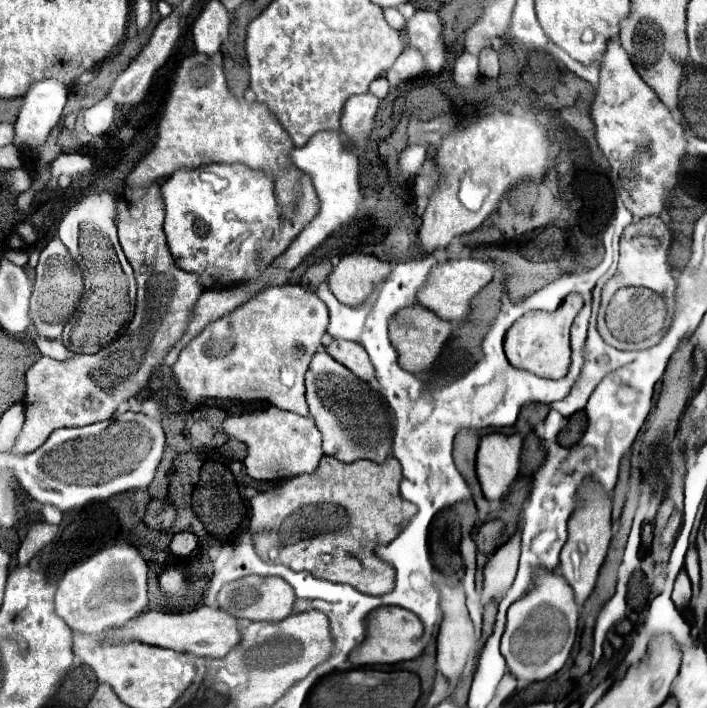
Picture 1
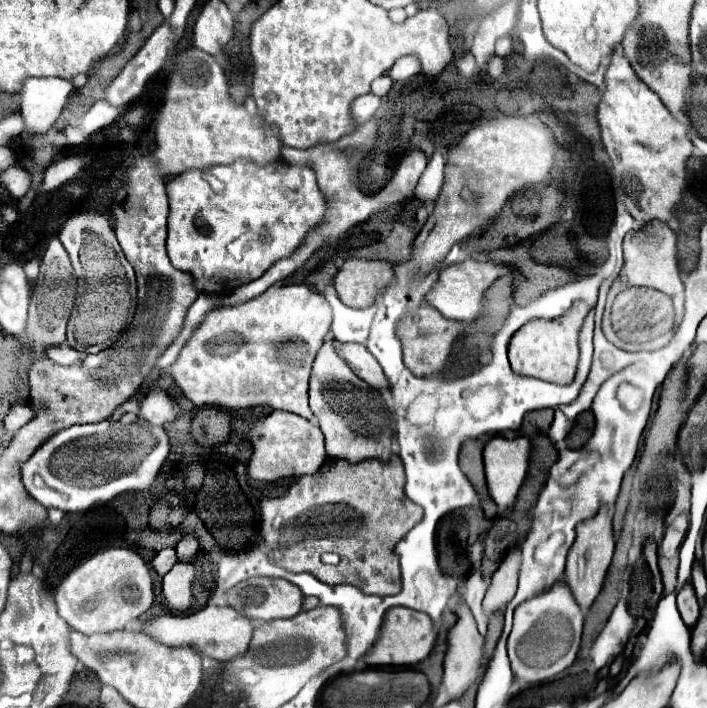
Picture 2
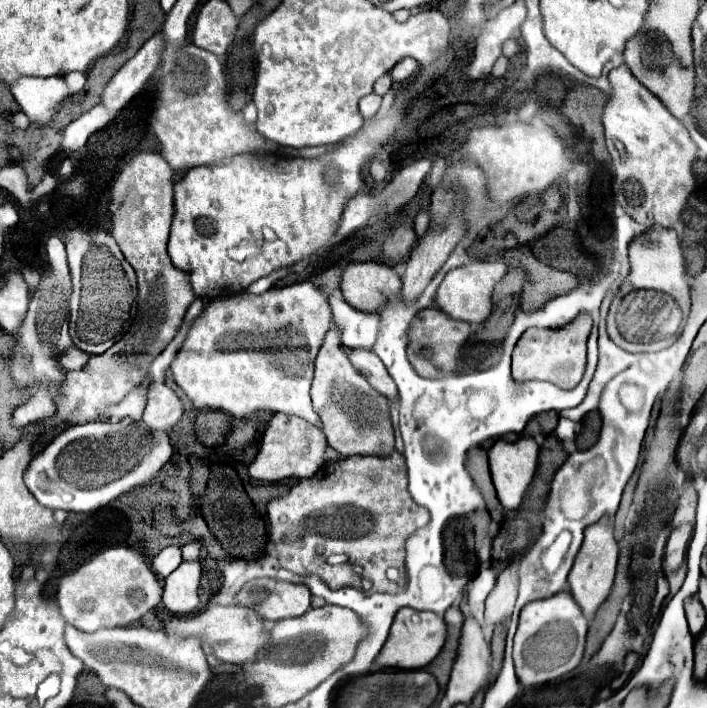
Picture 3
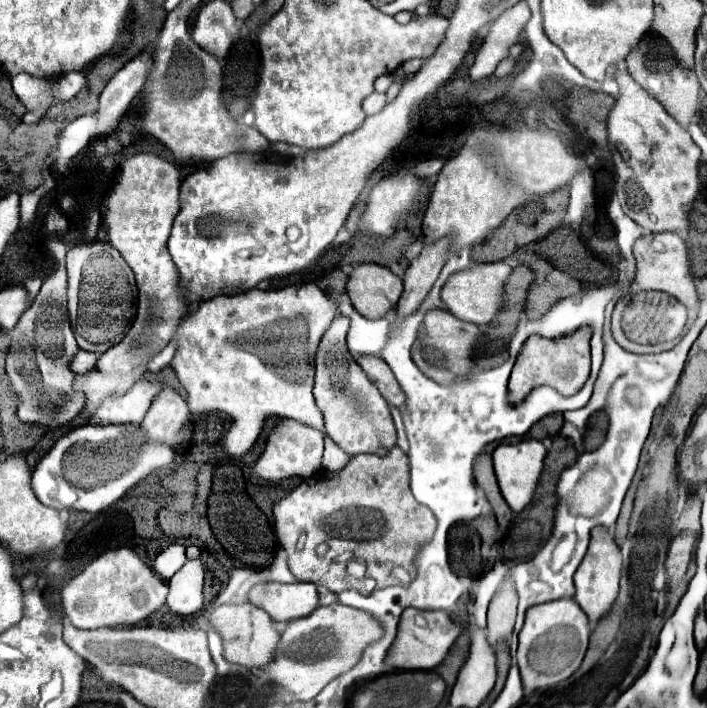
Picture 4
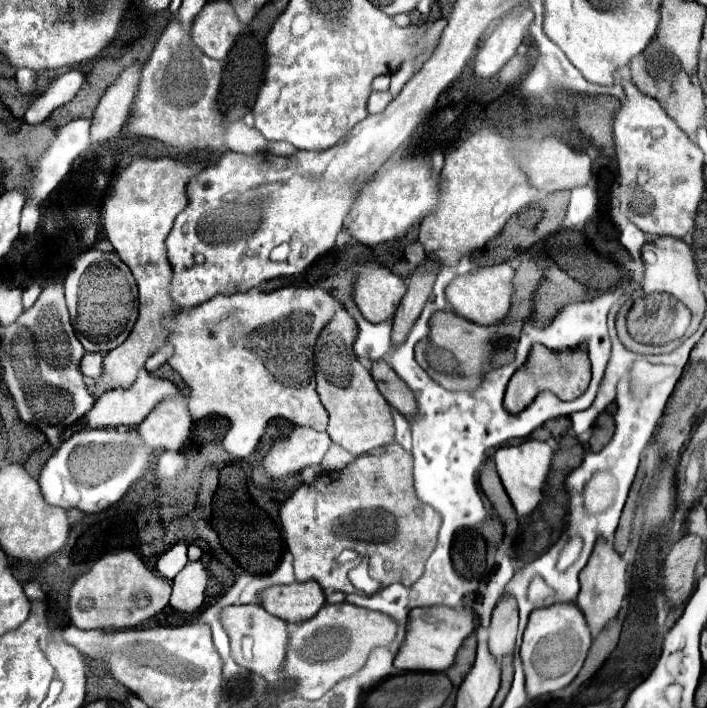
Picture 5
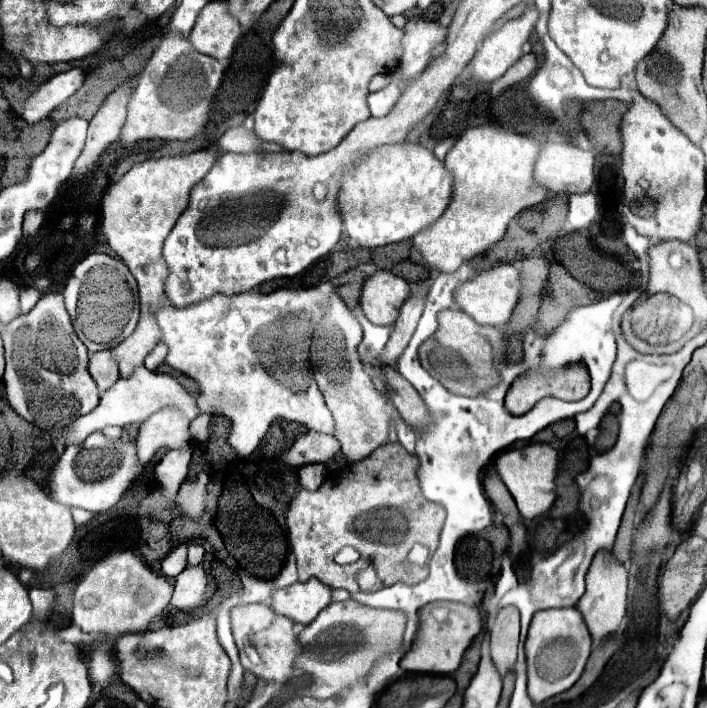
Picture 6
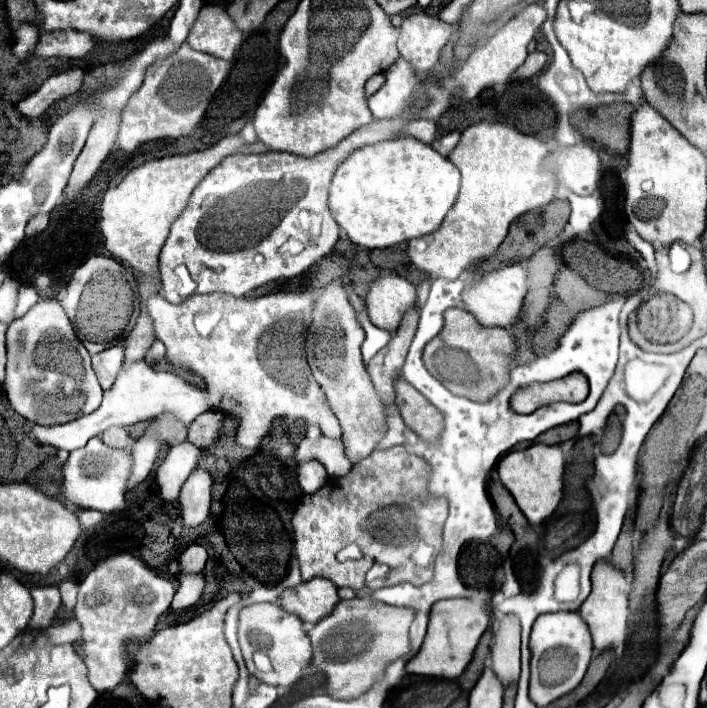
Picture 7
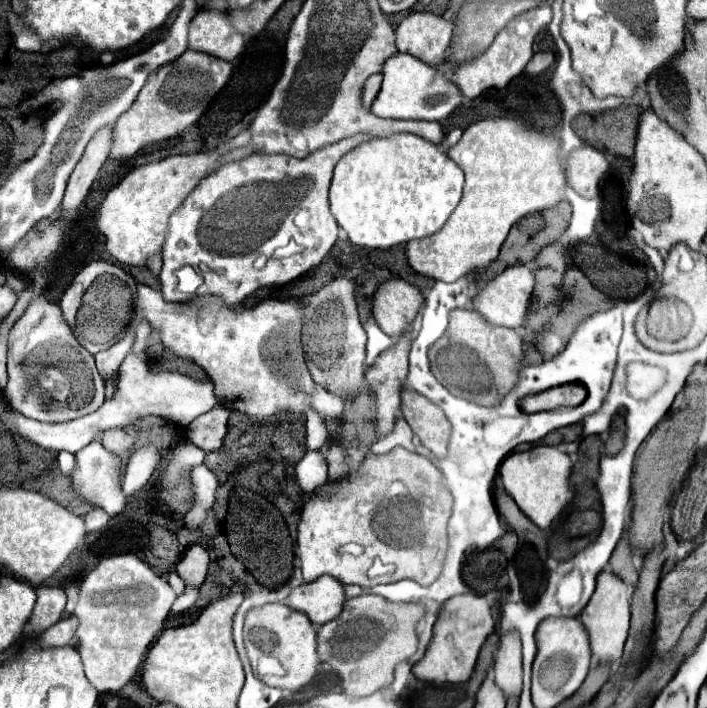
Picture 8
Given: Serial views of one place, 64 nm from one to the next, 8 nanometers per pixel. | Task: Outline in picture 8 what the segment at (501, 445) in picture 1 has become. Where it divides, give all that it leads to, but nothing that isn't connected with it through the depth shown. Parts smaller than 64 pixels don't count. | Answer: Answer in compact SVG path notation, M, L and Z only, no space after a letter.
M536 446L528 452L514 452L500 464L500 478L506 492L514 498L518 508L542 530L548 530L552 520L572 500L570 490L570 458L556 446Z

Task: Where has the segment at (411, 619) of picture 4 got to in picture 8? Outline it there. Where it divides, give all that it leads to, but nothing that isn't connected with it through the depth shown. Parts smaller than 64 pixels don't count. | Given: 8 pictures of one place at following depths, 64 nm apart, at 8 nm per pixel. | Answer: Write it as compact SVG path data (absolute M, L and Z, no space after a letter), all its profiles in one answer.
M462 594L462 596L450 598L440 608L438 620L434 624L432 640L426 648L424 658L414 664L412 674L424 682L434 682L434 684L466 682L476 664L480 646L484 644L486 636L494 630L494 626L496 626L494 604L486 602L482 596Z

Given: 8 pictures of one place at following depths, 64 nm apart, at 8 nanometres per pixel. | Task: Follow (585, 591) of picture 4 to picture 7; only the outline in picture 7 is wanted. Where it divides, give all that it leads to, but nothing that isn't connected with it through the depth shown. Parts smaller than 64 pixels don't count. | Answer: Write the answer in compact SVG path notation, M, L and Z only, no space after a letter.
M598 560L592 570L592 592L580 606L580 616L590 628L592 640L594 640L594 654L600 654L608 648L614 648L616 652L622 650L626 640L626 618L628 618L628 594L630 594L630 582L626 580L626 574L612 566L608 560Z

